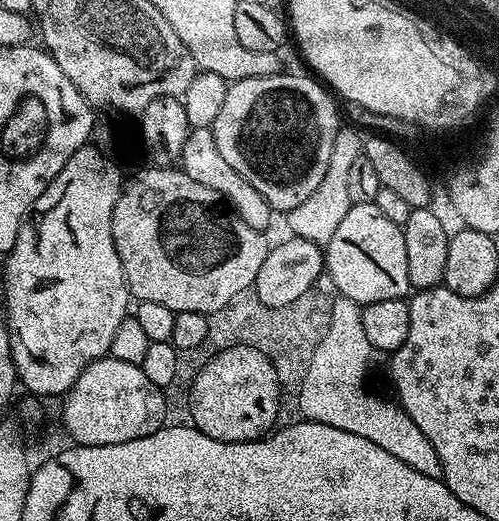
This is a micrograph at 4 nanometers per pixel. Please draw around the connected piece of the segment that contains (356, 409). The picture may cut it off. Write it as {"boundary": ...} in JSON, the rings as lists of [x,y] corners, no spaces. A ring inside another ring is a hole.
{"boundary":[[[337,297],[331,303],[328,330],[314,348],[309,368],[298,384],[300,411],[307,421],[330,424],[342,428],[342,432],[354,432],[370,440],[370,444],[378,444],[378,448],[390,452],[390,456],[398,456],[402,464],[414,468],[414,472],[422,472],[422,476],[443,479],[442,460],[438,460],[434,444],[422,436],[422,428],[418,428],[418,424],[414,424],[395,401],[387,402],[371,394],[364,383],[368,374],[368,357],[373,357],[374,351],[366,340],[366,332],[362,332],[360,312],[358,303],[349,298]]]}

